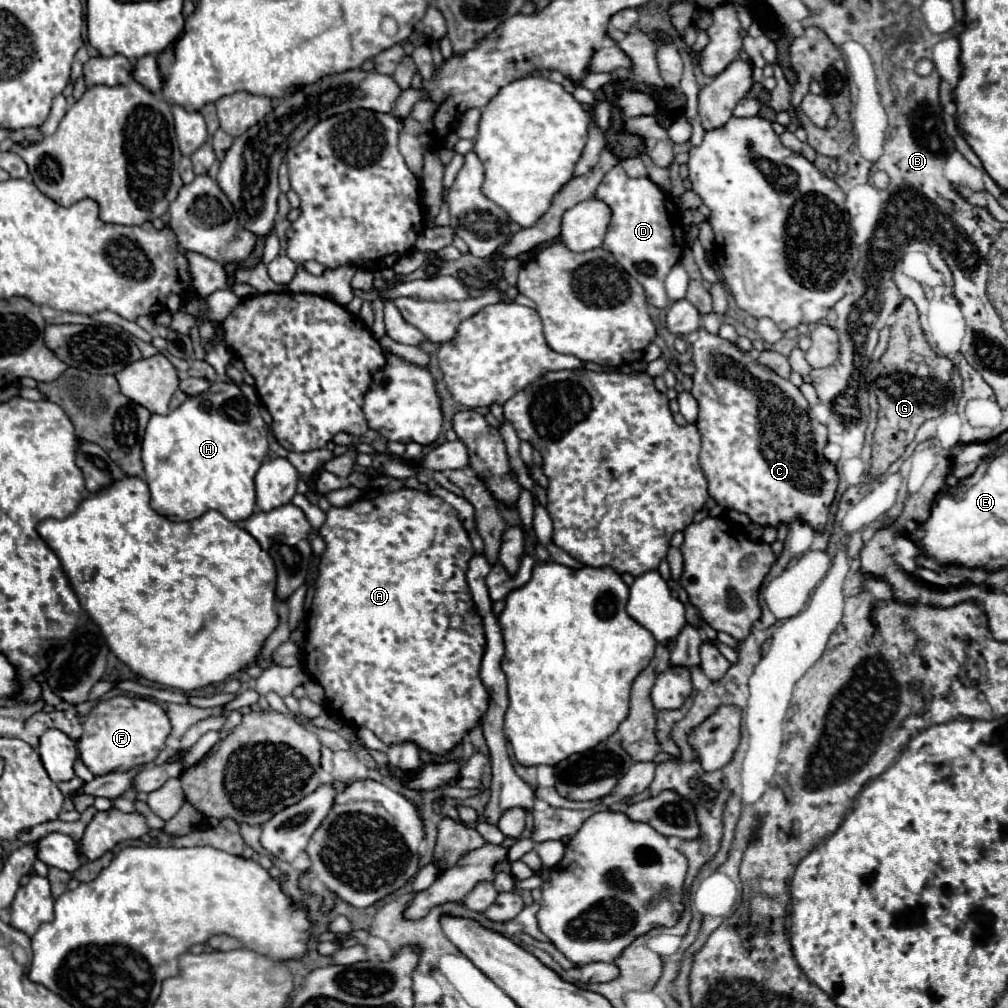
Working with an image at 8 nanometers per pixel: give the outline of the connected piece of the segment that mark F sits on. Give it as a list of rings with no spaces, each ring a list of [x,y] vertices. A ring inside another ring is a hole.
[[[114,696],[92,708],[84,720],[84,734],[78,740],[80,760],[94,776],[108,772],[126,772],[142,764],[150,764],[164,750],[170,734],[170,720],[164,708],[140,696]]]

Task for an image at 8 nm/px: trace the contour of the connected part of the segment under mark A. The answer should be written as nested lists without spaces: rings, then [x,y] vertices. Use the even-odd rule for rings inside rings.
[[[400,488],[396,492],[380,494],[370,500],[358,500],[350,506],[342,506],[342,508],[332,506],[326,512],[326,522],[322,524],[322,528],[318,532],[324,540],[328,538],[326,540],[328,552],[324,550],[322,560],[320,560],[316,594],[312,600],[308,622],[306,622],[306,638],[308,640],[304,646],[302,662],[304,662],[306,672],[324,688],[328,708],[334,710],[336,714],[340,714],[346,722],[350,722],[354,726],[370,728],[384,744],[398,744],[398,742],[412,740],[420,748],[430,750],[434,754],[444,754],[444,752],[452,750],[456,744],[462,742],[462,736],[470,728],[478,726],[480,718],[484,716],[484,712],[488,708],[488,692],[480,680],[480,662],[482,662],[486,640],[484,640],[482,622],[474,610],[474,602],[472,602],[470,588],[466,582],[466,570],[468,570],[470,558],[474,556],[474,548],[468,538],[468,532],[464,530],[464,526],[458,520],[458,512],[438,496],[418,492],[412,488]],[[450,614],[466,614],[466,626],[458,628],[458,630],[452,628]]]

